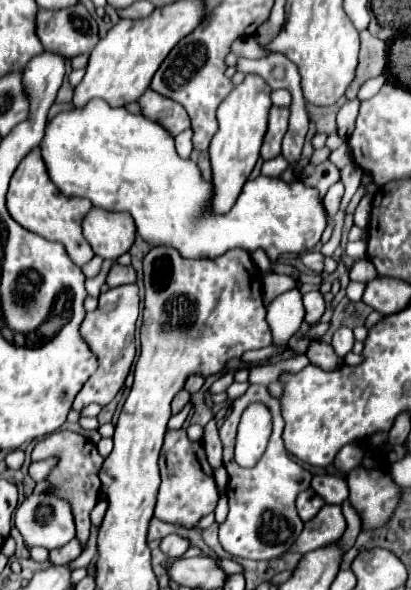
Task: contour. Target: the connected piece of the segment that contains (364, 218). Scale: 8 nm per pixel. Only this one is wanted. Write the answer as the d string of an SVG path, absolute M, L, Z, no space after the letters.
M367 194L361 202L359 202L359 206L357 206L357 210L355 210L355 224L359 226L359 228L367 228L367 224L369 224L369 214L371 214L371 202L373 202L373 194Z

